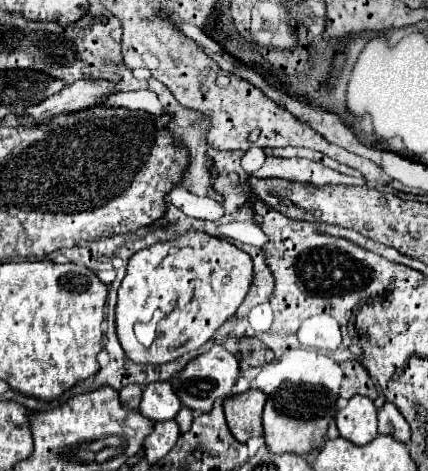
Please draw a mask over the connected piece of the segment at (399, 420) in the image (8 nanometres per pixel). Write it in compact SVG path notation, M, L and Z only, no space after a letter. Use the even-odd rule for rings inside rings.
M385 402L385 406L379 410L379 434L395 436L395 440L401 440L403 444L409 442L409 424L401 416L401 412L395 408L395 404Z

